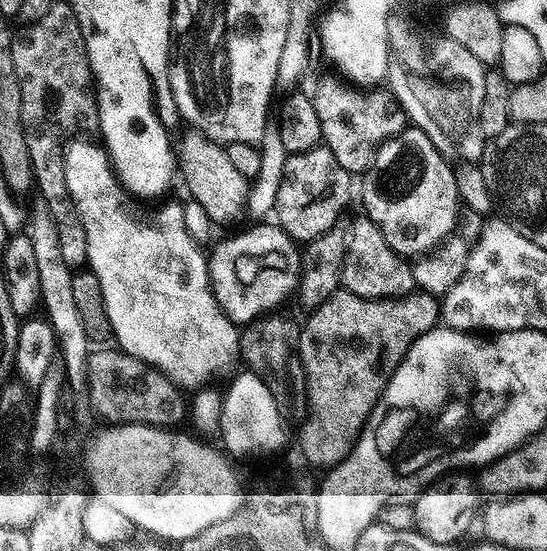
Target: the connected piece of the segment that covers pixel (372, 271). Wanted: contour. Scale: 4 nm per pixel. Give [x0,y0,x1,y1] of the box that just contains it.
[340,216,416,298]

